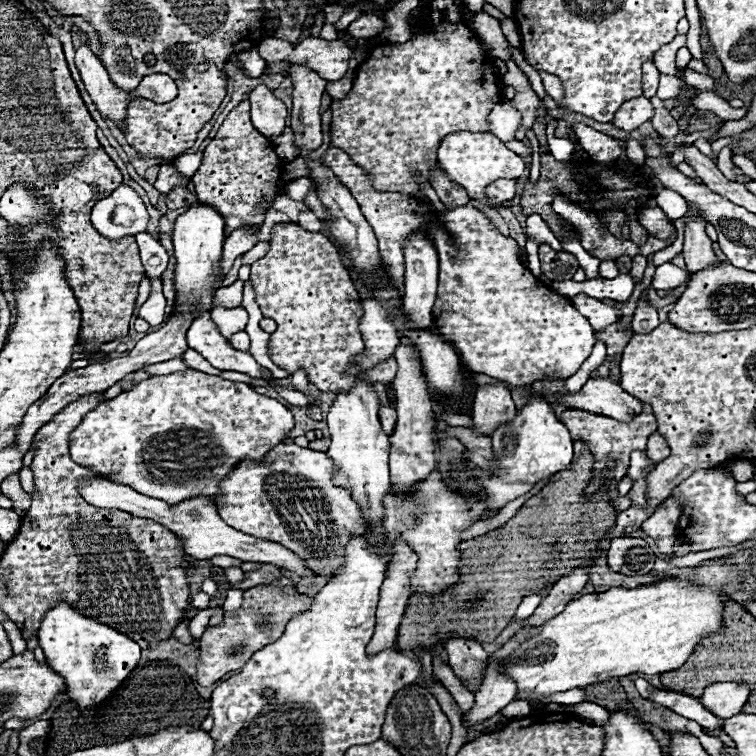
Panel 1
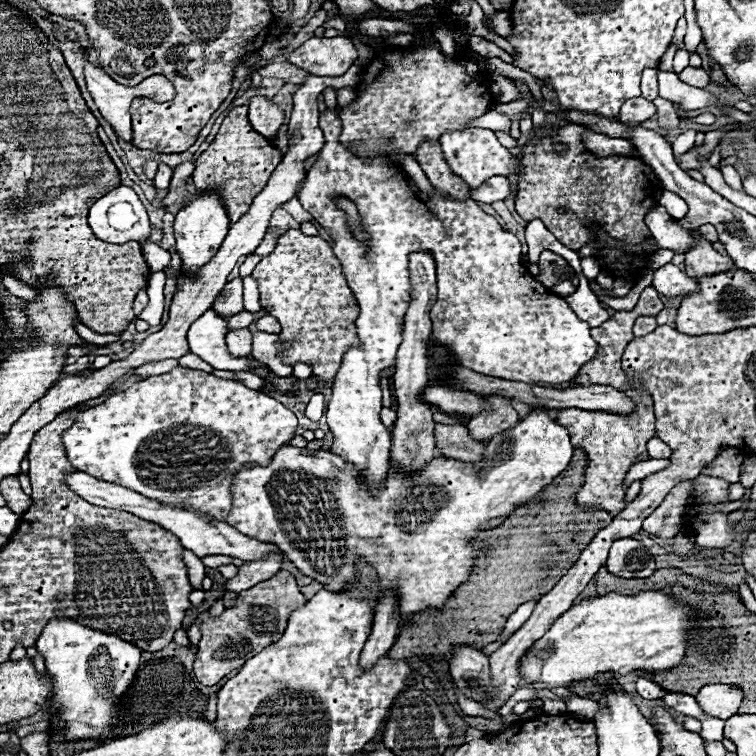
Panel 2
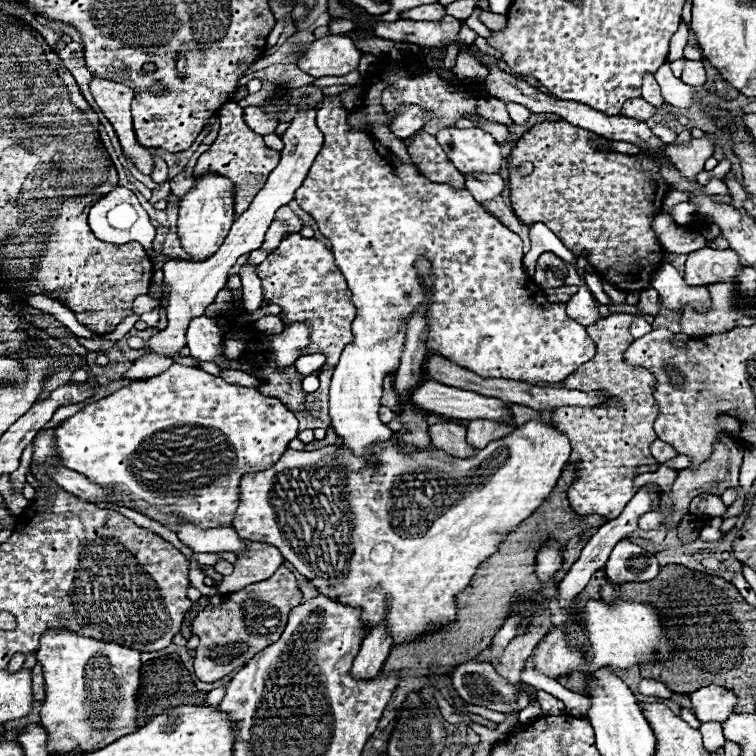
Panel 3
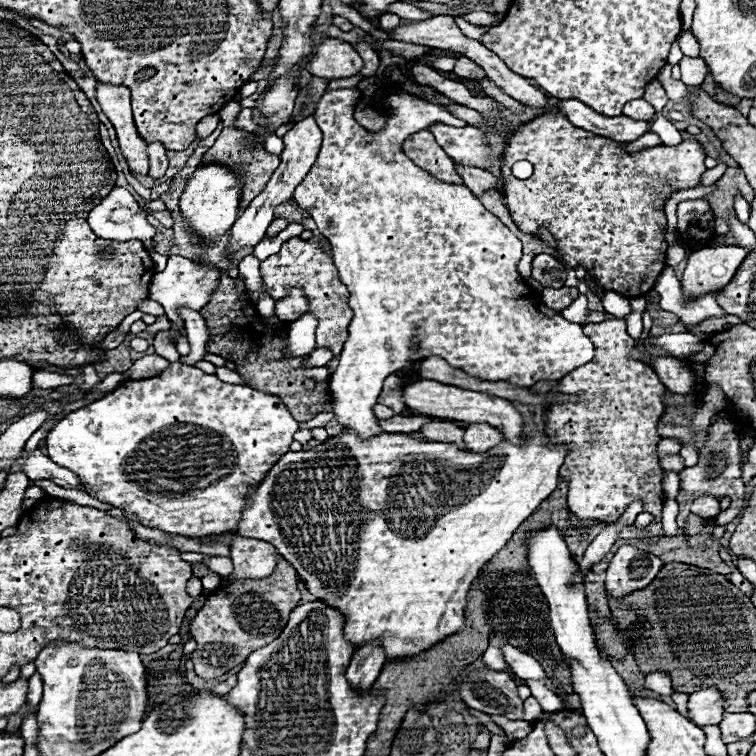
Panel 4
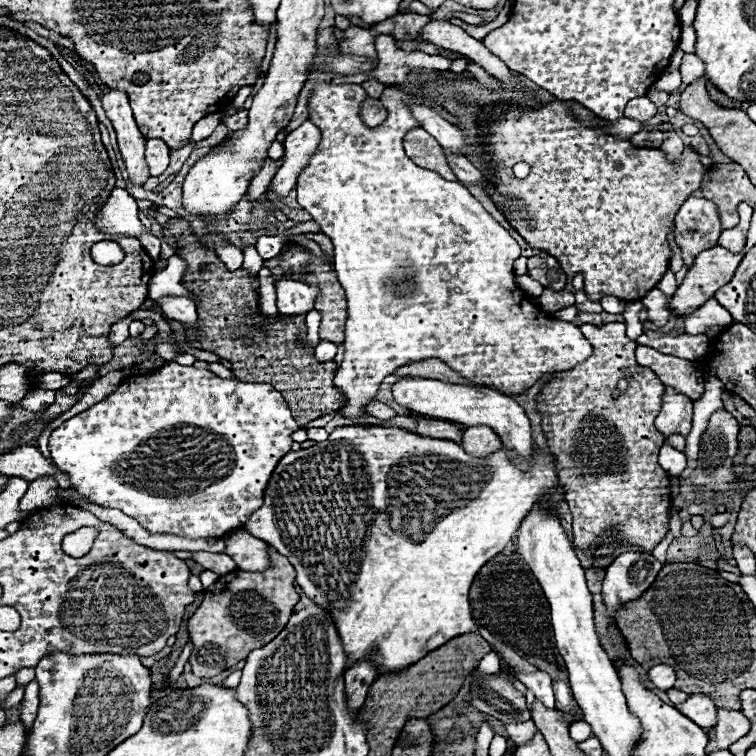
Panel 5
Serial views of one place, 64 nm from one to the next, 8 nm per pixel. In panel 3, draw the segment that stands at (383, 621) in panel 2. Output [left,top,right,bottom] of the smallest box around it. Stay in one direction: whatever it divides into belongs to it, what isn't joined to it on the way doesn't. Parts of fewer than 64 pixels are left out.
[352,626,392,680]

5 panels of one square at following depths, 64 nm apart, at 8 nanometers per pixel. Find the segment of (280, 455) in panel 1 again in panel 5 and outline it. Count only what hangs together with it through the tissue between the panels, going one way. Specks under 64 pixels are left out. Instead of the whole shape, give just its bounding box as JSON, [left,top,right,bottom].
[242,424,556,676]

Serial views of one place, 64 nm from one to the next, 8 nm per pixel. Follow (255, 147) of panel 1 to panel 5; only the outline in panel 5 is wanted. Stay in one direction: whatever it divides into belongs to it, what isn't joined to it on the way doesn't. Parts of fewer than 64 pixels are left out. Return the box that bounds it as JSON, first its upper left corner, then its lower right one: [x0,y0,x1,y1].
[248,158,276,200]

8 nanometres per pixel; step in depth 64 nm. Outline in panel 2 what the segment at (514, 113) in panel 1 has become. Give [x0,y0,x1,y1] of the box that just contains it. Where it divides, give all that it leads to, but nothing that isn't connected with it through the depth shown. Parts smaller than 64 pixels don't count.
[468,112,510,132]

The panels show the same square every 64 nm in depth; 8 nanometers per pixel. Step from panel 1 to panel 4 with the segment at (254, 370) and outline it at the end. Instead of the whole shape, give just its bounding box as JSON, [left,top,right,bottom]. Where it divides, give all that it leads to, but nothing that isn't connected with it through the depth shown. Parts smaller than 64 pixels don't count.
[180,308,208,366]

